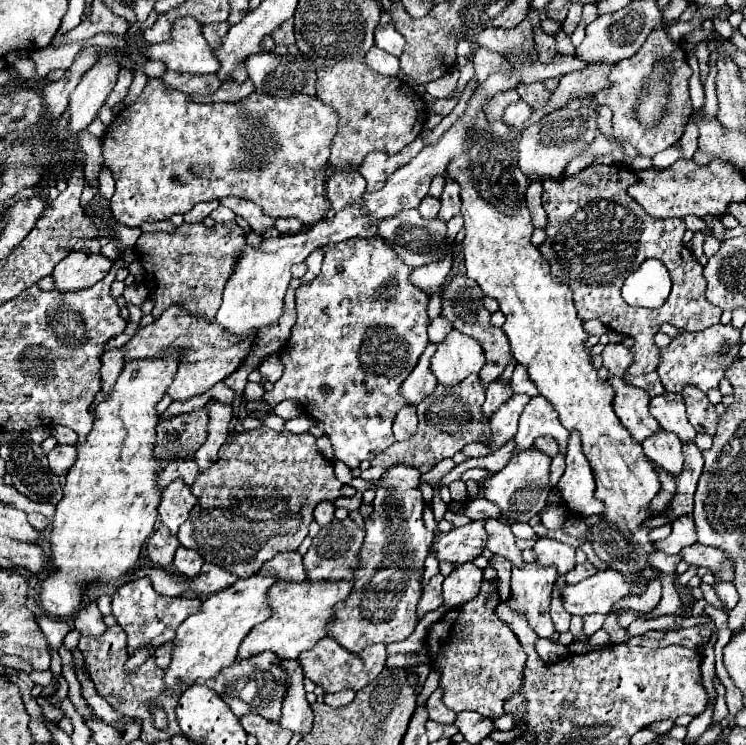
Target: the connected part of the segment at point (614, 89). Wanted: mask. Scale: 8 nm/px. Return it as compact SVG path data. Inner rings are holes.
M663 27L651 31L651 35L647 37L645 45L629 59L623 59L619 63L613 65L611 73L609 73L609 87L601 89L599 93L593 95L593 101L595 105L607 105L611 111L613 111L613 135L615 135L615 141L619 145L623 143L629 143L633 145L639 155L643 157L653 157L657 155L659 151L675 145L681 135L683 135L683 127L687 123L687 117L691 115L691 99L689 99L689 77L691 77L691 67L687 65L685 61L685 53L681 51L681 43L671 39L667 35L667 31ZM661 57L667 57L667 59L673 59L673 79L671 79L671 85L673 85L673 101L669 103L669 111L665 113L663 121L657 125L657 129L645 129L643 125L639 125L633 117L633 107L635 107L635 101L637 101L637 95L641 91L641 85L645 81L645 77L651 73L651 67L655 63L655 59L661 59Z

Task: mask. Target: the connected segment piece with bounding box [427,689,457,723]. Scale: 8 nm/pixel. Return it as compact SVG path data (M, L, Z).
M435 689L431 693L431 697L427 699L427 713L429 713L429 719L437 721L437 723L453 723L455 721L455 711L447 709L441 701L441 689Z

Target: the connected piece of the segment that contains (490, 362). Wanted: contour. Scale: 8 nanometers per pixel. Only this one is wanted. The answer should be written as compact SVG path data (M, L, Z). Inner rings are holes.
M445 285L445 291L443 291L443 311L441 311L441 315L447 317L449 323L457 331L461 331L461 333L477 339L479 345L483 347L487 363L485 363L485 369L479 373L479 377L483 381L483 387L487 387L491 381L497 381L501 377L501 373L505 371L505 367L513 361L513 353L509 349L509 341L507 341L507 335L503 333L503 329L491 325L489 313L483 307L483 301L481 299L483 299L483 293L481 293L479 285Z

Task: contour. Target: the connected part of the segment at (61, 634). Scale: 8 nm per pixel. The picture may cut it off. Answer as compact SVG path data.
M27 595L26 605L37 617L37 623L51 648L57 651L62 645L63 639L70 631L68 624L44 615L37 601L29 595Z

